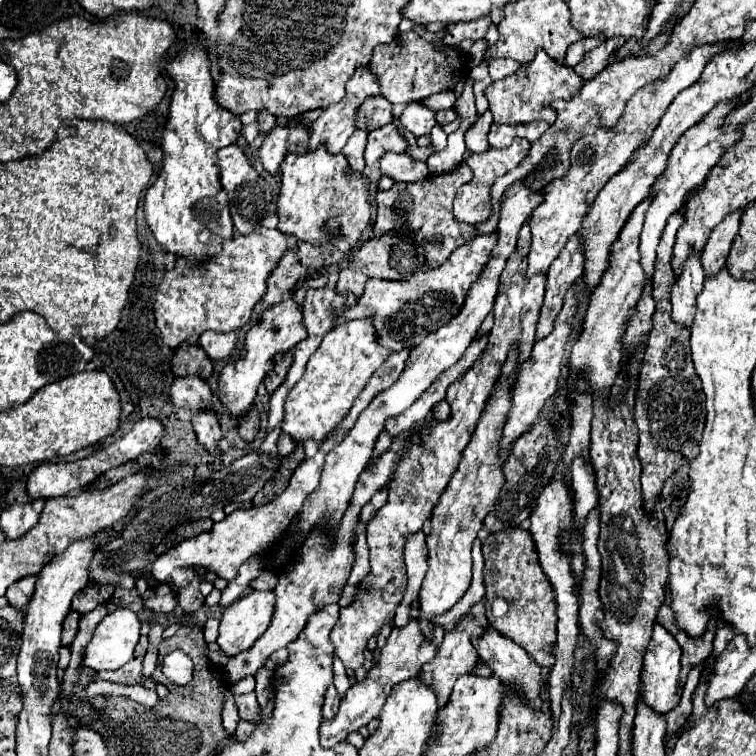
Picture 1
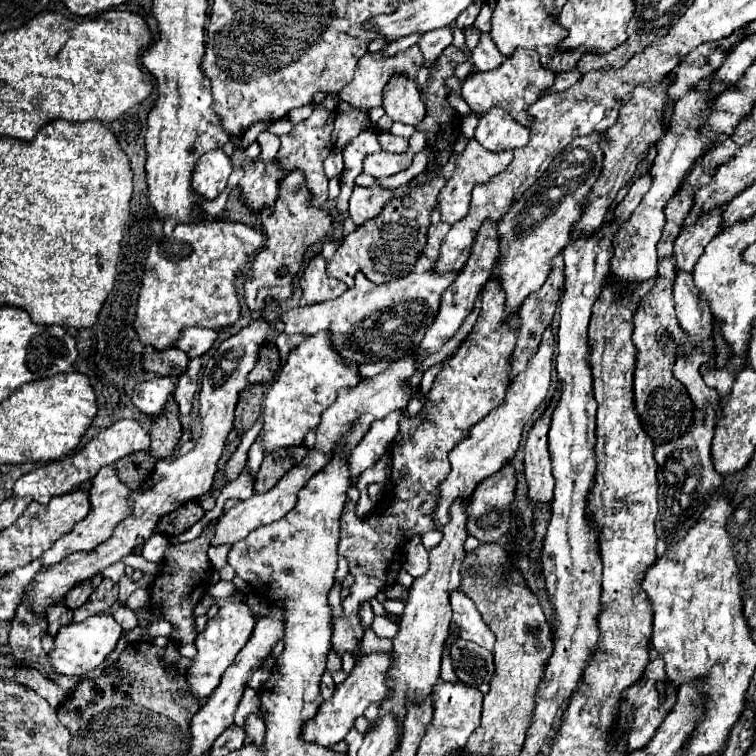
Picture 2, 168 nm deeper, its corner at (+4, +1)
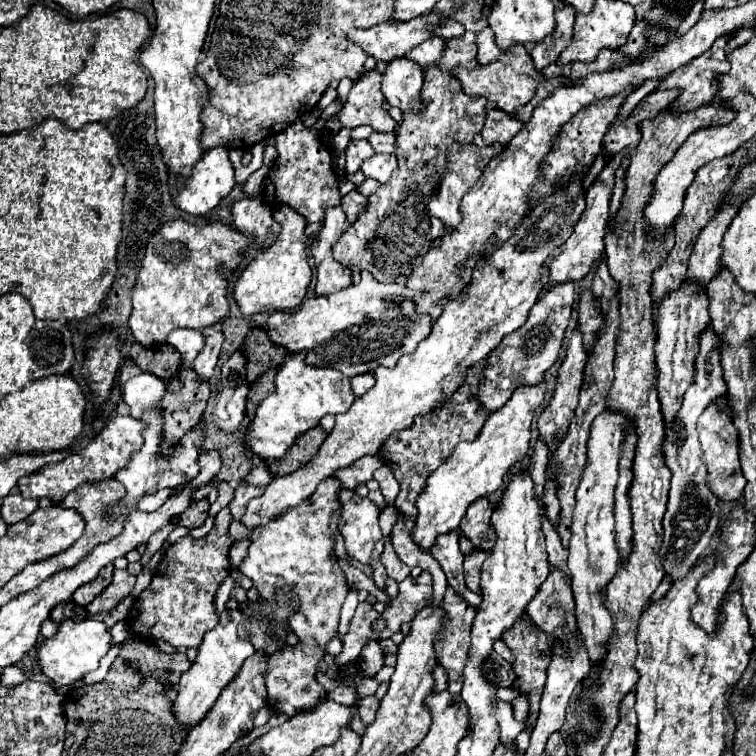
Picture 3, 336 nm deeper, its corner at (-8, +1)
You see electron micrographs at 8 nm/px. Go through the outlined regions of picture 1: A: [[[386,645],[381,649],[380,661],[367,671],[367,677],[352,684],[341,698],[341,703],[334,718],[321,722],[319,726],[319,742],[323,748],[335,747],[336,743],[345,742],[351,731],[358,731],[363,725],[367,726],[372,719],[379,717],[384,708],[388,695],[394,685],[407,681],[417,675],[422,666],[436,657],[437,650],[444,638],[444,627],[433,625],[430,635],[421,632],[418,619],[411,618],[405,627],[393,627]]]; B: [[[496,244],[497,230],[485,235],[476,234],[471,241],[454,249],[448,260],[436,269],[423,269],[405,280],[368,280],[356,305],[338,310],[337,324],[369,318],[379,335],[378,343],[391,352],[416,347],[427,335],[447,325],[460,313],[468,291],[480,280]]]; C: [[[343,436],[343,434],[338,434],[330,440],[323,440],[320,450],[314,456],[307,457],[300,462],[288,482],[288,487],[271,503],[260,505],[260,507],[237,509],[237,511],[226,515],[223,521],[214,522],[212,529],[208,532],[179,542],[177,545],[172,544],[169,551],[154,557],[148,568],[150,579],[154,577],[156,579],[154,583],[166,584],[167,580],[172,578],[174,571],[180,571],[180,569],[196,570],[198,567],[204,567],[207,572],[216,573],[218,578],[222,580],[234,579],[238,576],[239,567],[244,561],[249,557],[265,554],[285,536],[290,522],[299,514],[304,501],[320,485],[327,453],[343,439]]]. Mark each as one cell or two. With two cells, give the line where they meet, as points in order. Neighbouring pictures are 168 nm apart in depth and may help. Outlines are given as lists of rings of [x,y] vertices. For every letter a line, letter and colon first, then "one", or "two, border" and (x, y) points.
A: one
B: one
C: one

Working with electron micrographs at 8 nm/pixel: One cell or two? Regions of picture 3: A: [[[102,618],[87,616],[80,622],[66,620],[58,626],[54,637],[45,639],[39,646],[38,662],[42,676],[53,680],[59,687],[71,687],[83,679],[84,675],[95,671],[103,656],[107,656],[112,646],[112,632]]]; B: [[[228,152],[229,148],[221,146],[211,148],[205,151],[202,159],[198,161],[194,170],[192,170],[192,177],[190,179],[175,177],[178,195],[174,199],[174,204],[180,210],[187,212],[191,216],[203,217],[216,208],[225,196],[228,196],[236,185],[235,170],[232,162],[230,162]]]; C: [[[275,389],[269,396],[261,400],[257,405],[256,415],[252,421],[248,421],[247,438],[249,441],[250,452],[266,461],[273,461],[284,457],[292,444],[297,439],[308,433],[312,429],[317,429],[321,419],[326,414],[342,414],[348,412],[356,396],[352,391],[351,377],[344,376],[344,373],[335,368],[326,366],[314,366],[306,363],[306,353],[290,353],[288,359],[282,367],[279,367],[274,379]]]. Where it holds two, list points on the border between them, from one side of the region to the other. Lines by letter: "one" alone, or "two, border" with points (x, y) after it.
A: one
B: one
C: one

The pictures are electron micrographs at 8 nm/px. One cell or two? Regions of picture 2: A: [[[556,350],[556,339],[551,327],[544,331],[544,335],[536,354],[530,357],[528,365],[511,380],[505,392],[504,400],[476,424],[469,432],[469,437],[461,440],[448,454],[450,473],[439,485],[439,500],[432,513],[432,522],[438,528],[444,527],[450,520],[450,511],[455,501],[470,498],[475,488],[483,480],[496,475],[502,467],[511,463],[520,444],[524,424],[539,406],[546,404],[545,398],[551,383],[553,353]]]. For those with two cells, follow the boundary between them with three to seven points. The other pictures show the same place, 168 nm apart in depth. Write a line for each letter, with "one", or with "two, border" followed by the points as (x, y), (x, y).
A: one

